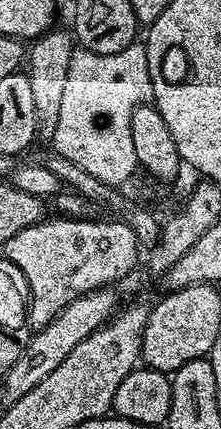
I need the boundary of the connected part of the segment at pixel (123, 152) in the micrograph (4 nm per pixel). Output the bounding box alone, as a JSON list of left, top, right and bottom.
[54,43,152,186]

